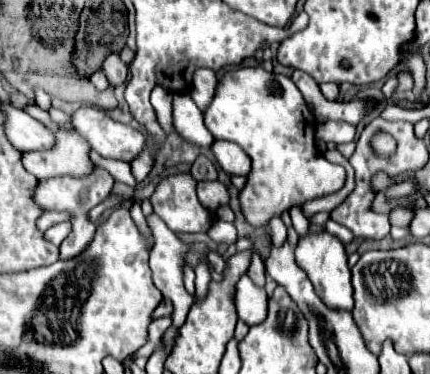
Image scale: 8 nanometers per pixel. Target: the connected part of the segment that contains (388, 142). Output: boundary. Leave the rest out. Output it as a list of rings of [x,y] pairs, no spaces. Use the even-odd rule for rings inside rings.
[[[376,133],[371,139],[371,146],[375,152],[386,157],[395,151],[396,143],[395,139],[389,134]]]

